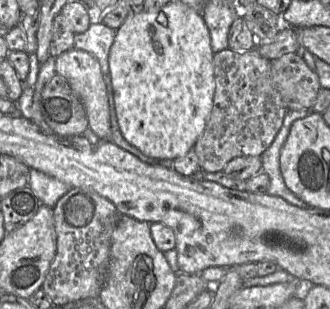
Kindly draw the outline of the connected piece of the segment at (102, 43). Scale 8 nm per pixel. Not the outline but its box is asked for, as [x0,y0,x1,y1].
[74,18,116,76]

